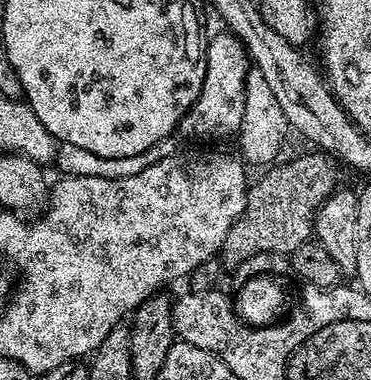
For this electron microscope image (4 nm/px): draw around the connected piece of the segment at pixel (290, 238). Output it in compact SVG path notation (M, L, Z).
M310 150L307 156L282 163L275 163L269 170L263 171L266 173L247 187L244 210L240 218L232 222L232 230L228 230L222 243L226 252L242 252L242 256L247 258L264 251L291 254L314 236L314 219L320 206L340 184L339 161L327 152Z

